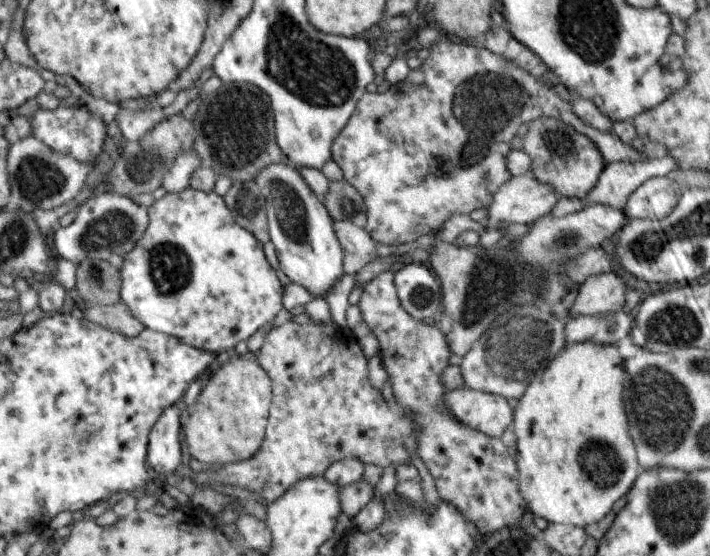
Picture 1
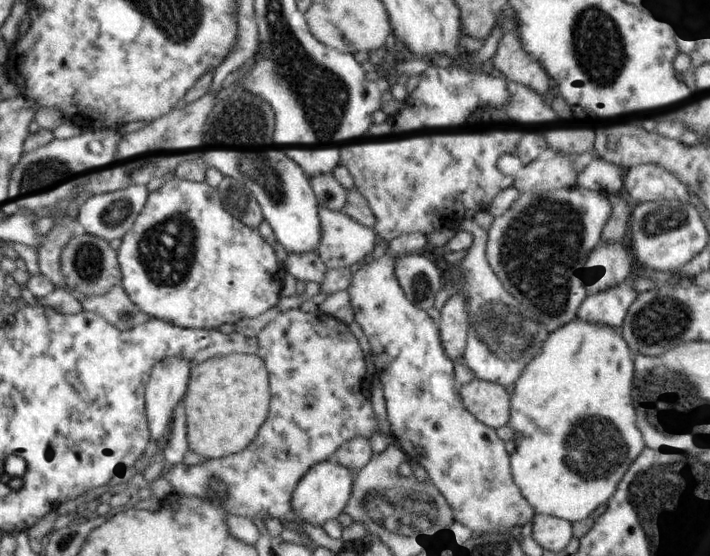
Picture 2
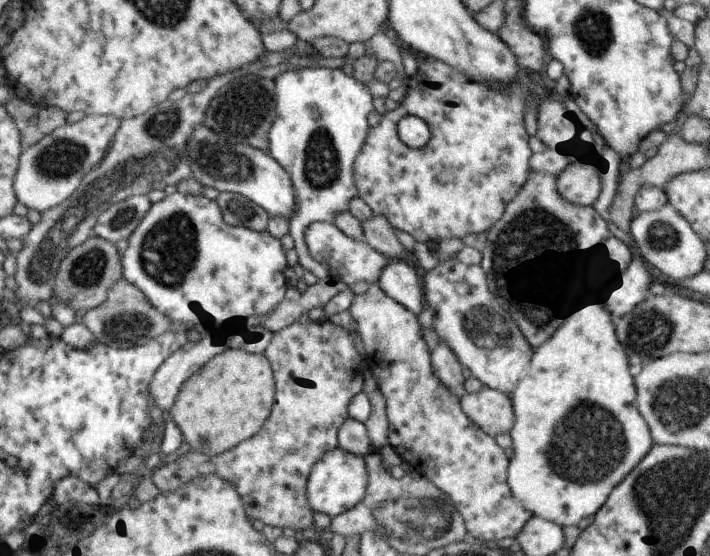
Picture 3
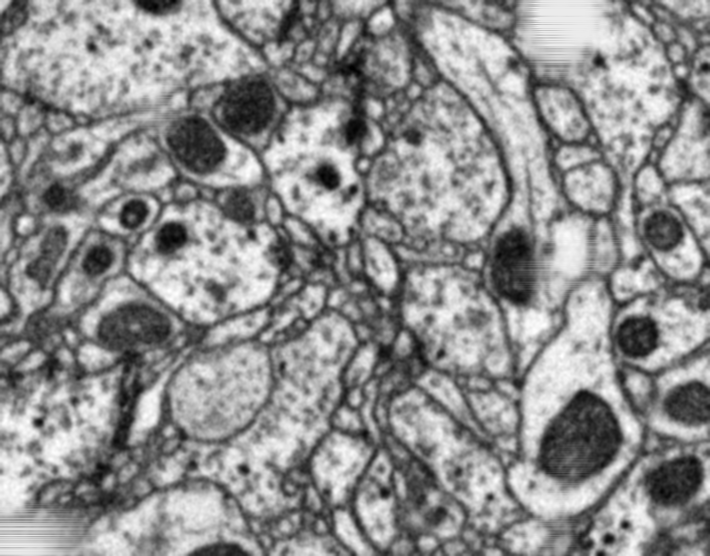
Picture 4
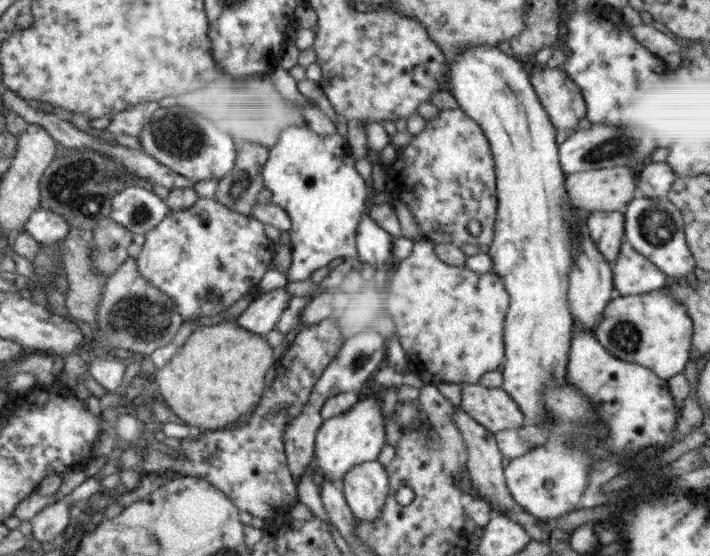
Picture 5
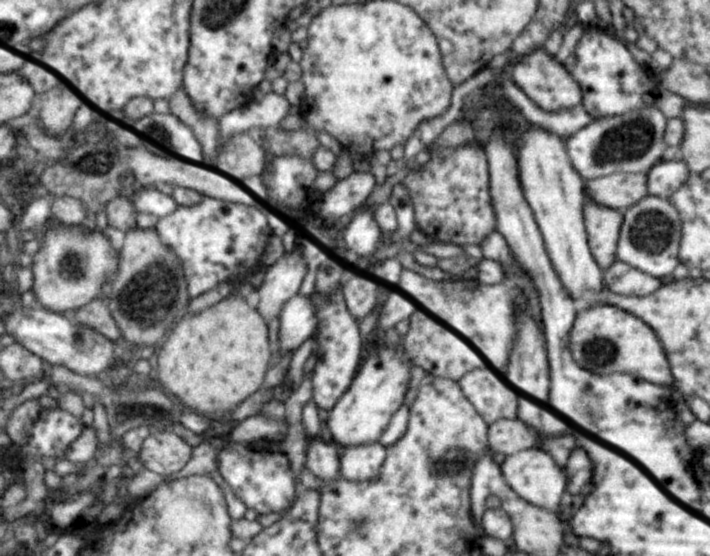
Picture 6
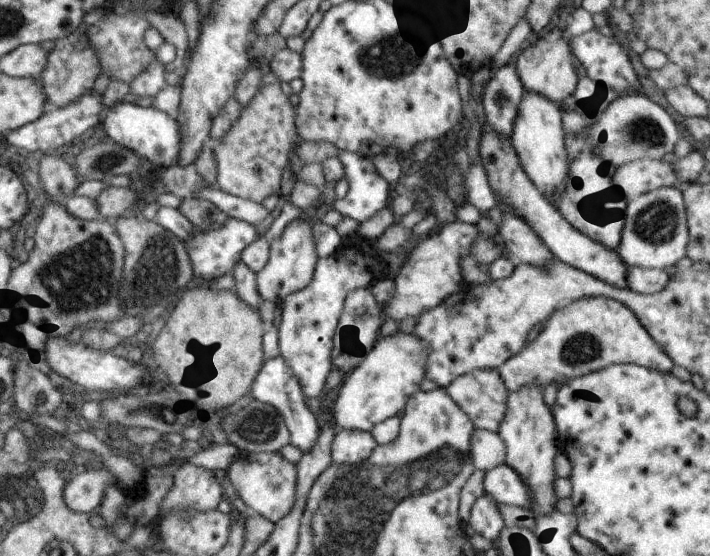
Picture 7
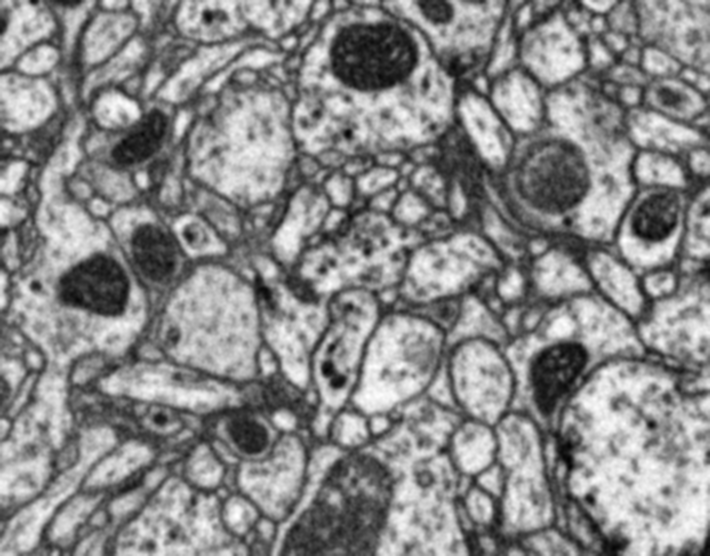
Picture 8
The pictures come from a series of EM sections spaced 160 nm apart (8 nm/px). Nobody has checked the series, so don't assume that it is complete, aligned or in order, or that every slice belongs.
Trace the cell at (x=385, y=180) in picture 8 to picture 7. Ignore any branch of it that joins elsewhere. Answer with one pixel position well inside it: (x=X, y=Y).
(x=369, y=193)

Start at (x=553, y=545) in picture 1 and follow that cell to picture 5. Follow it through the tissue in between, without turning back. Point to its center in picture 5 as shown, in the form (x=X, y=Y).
(x=503, y=539)

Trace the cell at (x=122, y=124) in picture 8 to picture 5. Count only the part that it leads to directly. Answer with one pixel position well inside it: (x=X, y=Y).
(x=187, y=142)

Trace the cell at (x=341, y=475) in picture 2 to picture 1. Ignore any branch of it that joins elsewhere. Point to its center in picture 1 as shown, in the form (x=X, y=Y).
(x=305, y=517)

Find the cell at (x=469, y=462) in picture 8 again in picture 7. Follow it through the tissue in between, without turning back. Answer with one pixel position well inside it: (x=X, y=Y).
(x=488, y=450)

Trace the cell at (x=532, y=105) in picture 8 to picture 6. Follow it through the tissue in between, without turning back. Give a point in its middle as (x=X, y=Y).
(x=556, y=192)

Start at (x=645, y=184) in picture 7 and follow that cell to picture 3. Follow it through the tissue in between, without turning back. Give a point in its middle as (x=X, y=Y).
(x=580, y=183)

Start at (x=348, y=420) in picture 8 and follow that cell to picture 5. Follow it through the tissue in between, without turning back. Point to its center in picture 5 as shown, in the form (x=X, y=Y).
(x=366, y=487)

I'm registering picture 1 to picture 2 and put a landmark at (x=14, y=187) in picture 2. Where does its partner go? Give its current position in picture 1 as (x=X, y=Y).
(x=12, y=176)

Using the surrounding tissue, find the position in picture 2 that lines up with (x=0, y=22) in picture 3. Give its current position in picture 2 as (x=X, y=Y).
(x=2, y=36)

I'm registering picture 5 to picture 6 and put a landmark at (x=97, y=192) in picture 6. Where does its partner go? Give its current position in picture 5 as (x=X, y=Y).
(x=92, y=199)

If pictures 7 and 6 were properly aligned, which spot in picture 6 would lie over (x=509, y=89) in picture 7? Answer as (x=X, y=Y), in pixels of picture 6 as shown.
(x=506, y=94)

